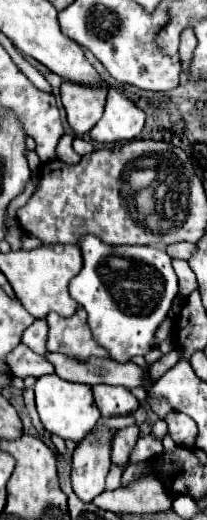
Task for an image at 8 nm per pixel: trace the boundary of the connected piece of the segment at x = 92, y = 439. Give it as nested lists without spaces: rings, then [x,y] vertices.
[[[97,422],[97,426],[73,450],[73,490],[83,502],[91,502],[105,490],[107,468],[111,468],[113,430]]]

